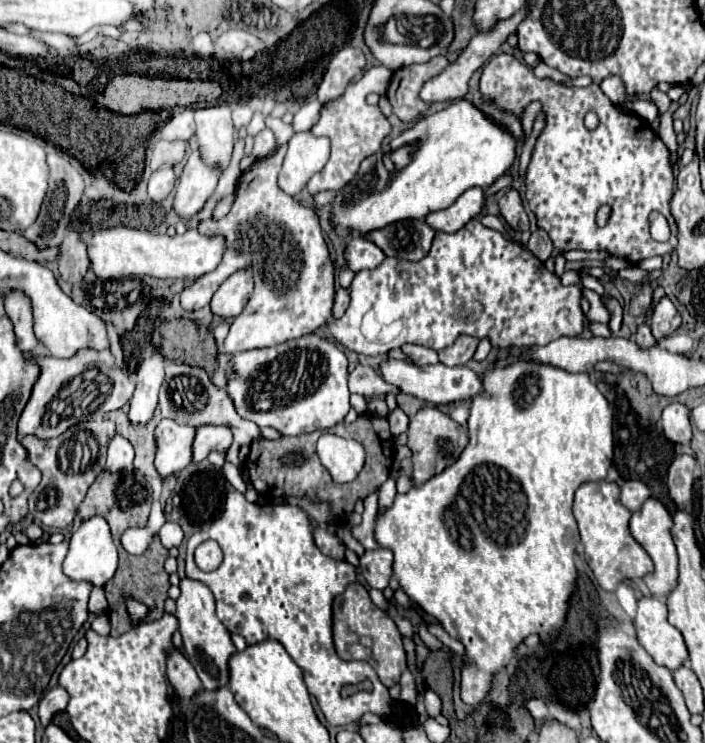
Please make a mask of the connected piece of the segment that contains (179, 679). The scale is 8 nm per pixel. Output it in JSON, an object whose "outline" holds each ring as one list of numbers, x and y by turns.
{"outline":[[177,649,171,653,171,657,167,661,167,677,169,677,169,683,173,685,173,689,177,691,177,695,181,699,191,699,199,691,203,691,203,683,197,677,195,669,183,657,183,653]]}

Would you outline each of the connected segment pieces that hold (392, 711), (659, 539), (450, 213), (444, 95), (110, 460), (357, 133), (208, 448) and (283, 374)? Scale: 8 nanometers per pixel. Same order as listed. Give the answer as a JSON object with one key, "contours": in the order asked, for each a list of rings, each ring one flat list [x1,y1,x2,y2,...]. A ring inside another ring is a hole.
{"contours":[[[229,491,221,517,217,521,213,521,211,525,207,525,205,529,198,529,187,543,187,577,205,583,211,589,211,593,215,595,215,603,217,603,217,617,229,629,229,633,237,633,237,635,245,637,247,645,261,643,263,639,275,639,285,647,285,651,301,667,305,685,307,685,309,693,317,699,317,703,329,723,335,723,335,725,353,723,363,713,368,712,383,717,385,721,395,721,395,723,403,723,403,725,409,725,415,721,413,707,409,707,409,711,407,711,405,705,391,699,389,689,379,679,375,679,377,677,375,673,369,675,369,677,373,677,371,679,373,685,369,691,357,692,348,698,341,697,341,687,345,683,345,677,361,677,361,675,367,675,363,671,373,671,373,667,367,661,339,659,339,655,335,653,335,647,333,647,333,639,331,639,333,597,339,595,339,591,343,591,349,583,355,581,355,569,347,561,339,563,335,559,325,557,315,547,311,527,309,527,309,521,305,517,303,509,299,509,295,505,287,505,287,503,257,505,257,503,249,503,241,493],[205,539,215,539,223,551,223,563,215,571,209,571,209,573,201,571,193,559,193,551]],[[655,497,647,499,643,503,643,507,633,513,633,517,629,521,629,529,631,529,631,535,635,537,635,541,651,555,651,559,655,563,655,573,645,577,645,585,649,587,653,597,659,597,659,599,667,597,667,593,675,587,678,578,678,557,675,543,671,539,671,515,669,515,667,507]],[[471,187,467,189,451,207,429,213,427,215,427,223,435,229,435,231,445,231,445,233,455,233,459,231,467,221,471,221,473,217,479,215,481,207,483,207,485,195,481,187]],[[519,9,513,17,509,17,509,19,505,19,505,21,499,21,491,31,487,31,487,33,477,33,475,37,471,37,469,45,459,53,459,57,457,57,453,63,449,63,439,75,435,75,435,77,427,79,427,83,423,83,423,87,421,87,421,91,419,91,419,97,421,97,425,103,429,103,429,105,435,105,435,103,449,103,449,101,455,101,455,99,463,99,463,97,467,95,467,91,469,91,469,79,471,79,471,75,473,75,489,57,493,57,493,55,497,53,499,45,507,39,509,33,513,33,513,31,517,29,517,25,519,25,523,19,525,19,525,9]],[[115,435,107,449,107,467,105,469,111,473,117,473,117,471,123,471,125,467,129,467,131,461,133,461,131,443,127,439,123,439,121,435]],[[383,65,369,67,369,69,363,71,363,75,359,79,355,79,347,87,347,91,339,99,323,105,321,119,315,123,315,127,311,131,315,135,327,135,329,139,335,139,335,145,331,147,331,157,329,157,327,165,323,167,323,171,317,173,317,175,313,175,309,179,309,183,307,183,307,191,311,195,313,193,319,193,319,191,325,191,325,189,339,191,341,187,345,187,355,177,361,161,367,155,377,153,381,149,383,139,391,131,391,125,385,119,385,115,379,111,379,107,371,107,365,97,369,93,373,93,373,91,387,89,389,79,391,79,391,71,387,67,383,67]],[[203,425,195,433,193,461,205,459,211,451,227,451,231,447,231,429,223,425]],[[303,335,299,339,291,339,287,343,267,347,267,349,251,349,233,357,231,375,227,393,235,403,235,409,241,417,255,421,259,427,275,427,283,435,301,435,317,429,335,427,349,413,349,387,347,387,347,357,345,353,331,341,321,339,319,335]]]}

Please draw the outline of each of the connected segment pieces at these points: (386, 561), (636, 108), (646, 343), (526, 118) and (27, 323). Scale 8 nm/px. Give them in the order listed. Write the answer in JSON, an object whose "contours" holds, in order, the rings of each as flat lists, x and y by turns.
{"contours":[[[379,547,375,551,365,551,361,557,361,567,367,585,375,589,385,589,393,573,391,565,393,565,393,553,389,549]],[[631,99,631,101,627,101,627,103,623,103,621,105,621,109,625,109,625,111,633,111,635,115,639,115,639,117,643,117,645,121,655,121,655,117,659,115,659,109,657,109,657,105,655,105,655,101,651,101,651,99]],[[639,325,639,329,637,329,637,333,635,333,635,343,639,343,639,347,655,347,655,339,653,339,653,335,651,335,651,329,649,329,649,325]],[[535,101,530,103,522,116,522,140,525,142,531,135,534,121,542,109,541,103]],[[11,291,5,295,5,311,7,317,13,323,15,337,19,343,19,349,29,355,37,347,37,339,33,335,33,317,31,317,31,303,21,291]]]}

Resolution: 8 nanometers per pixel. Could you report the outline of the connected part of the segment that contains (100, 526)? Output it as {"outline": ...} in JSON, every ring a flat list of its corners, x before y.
{"outline":[[91,517,89,521,81,523,81,527,71,535,69,553,63,561,63,573,71,581,87,581,91,585,103,587,117,569,117,549,113,545,109,525,103,517]]}

